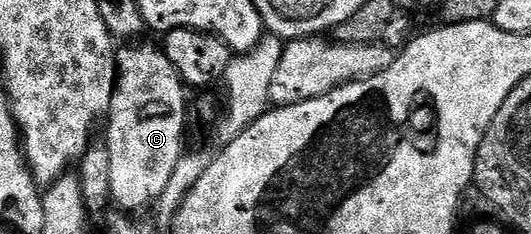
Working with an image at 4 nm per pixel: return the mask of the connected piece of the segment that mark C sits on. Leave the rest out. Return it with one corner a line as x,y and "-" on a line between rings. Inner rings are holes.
127,44
117,54
117,77
111,111
106,116
109,152
109,184
114,203
123,212
143,210
155,204
172,179
177,162
185,153
187,94
177,68
169,64
158,45

